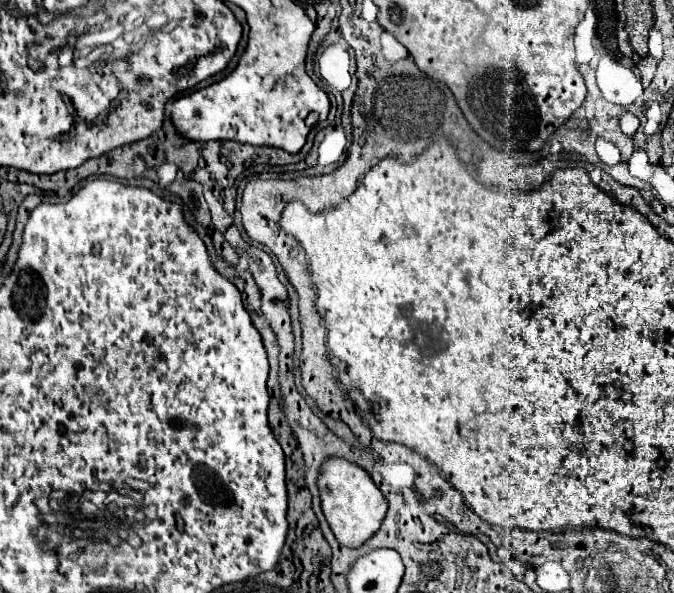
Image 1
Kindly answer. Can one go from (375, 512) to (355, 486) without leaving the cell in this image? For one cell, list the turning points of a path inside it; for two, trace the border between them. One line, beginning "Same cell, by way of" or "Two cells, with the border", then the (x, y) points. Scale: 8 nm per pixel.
Same cell, by way of (359, 504)

